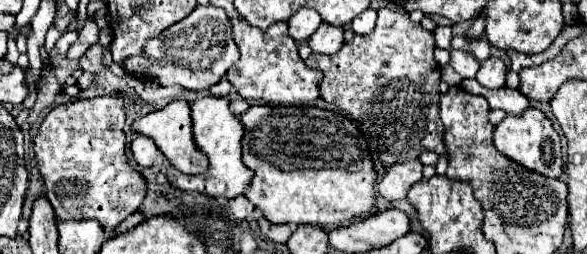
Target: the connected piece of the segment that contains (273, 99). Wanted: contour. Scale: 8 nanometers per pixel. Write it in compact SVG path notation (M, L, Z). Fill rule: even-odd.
M230 19L234 29L234 41L240 49L240 59L228 69L228 81L244 99L262 99L266 103L302 103L308 105L320 97L322 73L308 69L298 55L298 47L288 35L286 23L270 27L270 35L250 27L244 19Z

